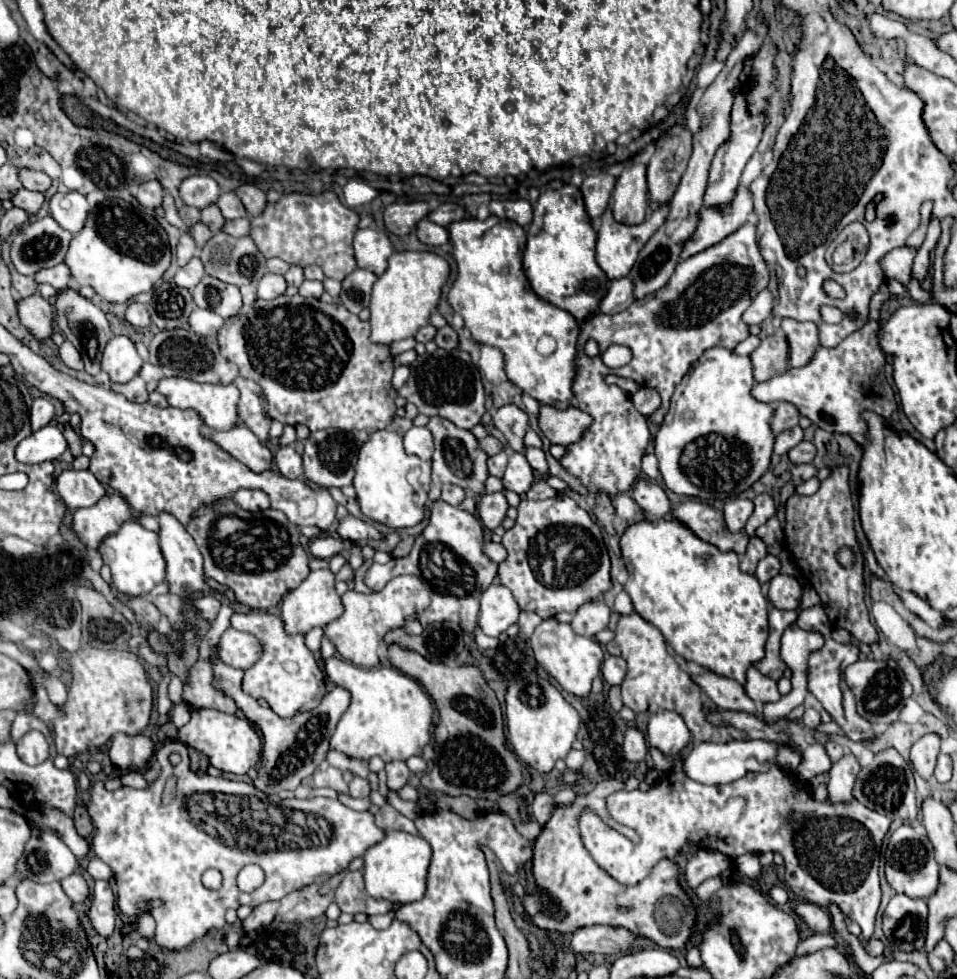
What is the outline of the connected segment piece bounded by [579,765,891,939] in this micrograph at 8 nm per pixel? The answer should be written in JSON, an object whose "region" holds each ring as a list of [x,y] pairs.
{"region":[[[771,765],[765,773],[747,773],[739,781],[723,785],[703,785],[687,779],[679,771],[679,775],[673,775],[673,771],[665,773],[647,793],[643,791],[619,791],[607,797],[607,811],[617,821],[637,831],[639,835],[639,849],[643,849],[643,855],[639,855],[639,849],[635,849],[635,843],[631,843],[625,836],[608,827],[595,813],[586,809],[579,818],[579,829],[583,843],[593,859],[619,883],[635,885],[631,881],[643,881],[643,871],[651,871],[655,863],[661,859],[673,859],[685,843],[701,845],[707,849],[715,849],[725,853],[727,857],[739,857],[745,853],[763,853],[773,851],[783,855],[785,867],[787,867],[787,881],[785,885],[799,897],[809,903],[815,903],[823,909],[827,909],[831,903],[835,903],[851,921],[855,921],[863,929],[863,939],[871,939],[873,927],[875,927],[875,915],[881,903],[881,889],[879,889],[879,847],[881,847],[885,833],[889,831],[891,819],[887,815],[881,815],[869,807],[863,807],[859,801],[845,801],[845,803],[833,803],[829,799],[815,801],[811,789],[805,785],[805,781],[795,781],[793,773],[787,773],[785,769]]]}

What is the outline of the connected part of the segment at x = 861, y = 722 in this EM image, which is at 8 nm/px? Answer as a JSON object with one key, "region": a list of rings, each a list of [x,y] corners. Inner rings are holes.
{"region":[[[827,639],[823,649],[821,651],[815,651],[811,657],[809,657],[809,691],[819,699],[819,703],[829,711],[829,715],[833,717],[833,721],[837,721],[843,731],[847,733],[849,739],[853,741],[861,741],[861,739],[871,739],[875,733],[871,731],[871,725],[865,721],[856,711],[857,705],[851,689],[843,679],[843,669],[851,663],[855,663],[859,659],[859,649],[857,647],[849,647],[849,645],[841,645],[833,639]],[[855,727],[861,727],[861,729],[867,729],[867,733],[849,733],[851,729]]]}

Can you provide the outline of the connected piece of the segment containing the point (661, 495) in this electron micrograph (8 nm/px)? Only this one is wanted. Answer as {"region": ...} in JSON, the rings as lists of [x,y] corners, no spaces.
{"region":[[[637,479],[631,495],[645,513],[667,515],[671,509],[671,501],[665,495],[665,491],[657,483],[651,483],[649,479]]]}

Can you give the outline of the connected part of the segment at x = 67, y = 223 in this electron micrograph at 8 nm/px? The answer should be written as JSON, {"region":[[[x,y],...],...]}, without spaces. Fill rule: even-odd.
{"region":[[[63,191],[63,193],[55,193],[51,197],[49,209],[51,209],[51,217],[63,229],[77,235],[83,229],[91,207],[89,207],[85,195],[75,193],[75,191]]]}

